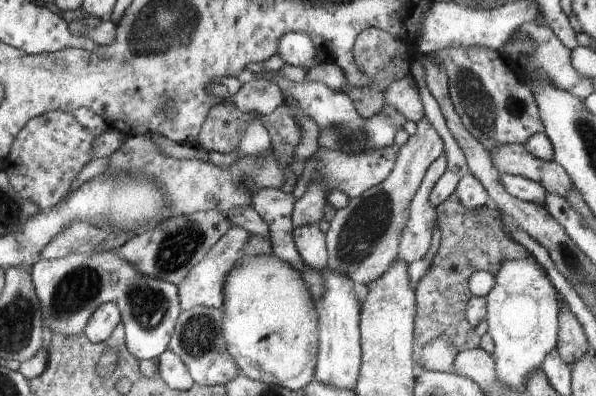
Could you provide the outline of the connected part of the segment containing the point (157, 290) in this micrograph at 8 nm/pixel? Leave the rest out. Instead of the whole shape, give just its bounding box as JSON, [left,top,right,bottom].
[31,250,181,361]

